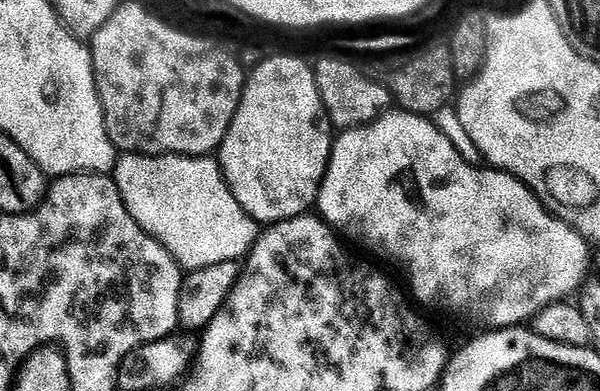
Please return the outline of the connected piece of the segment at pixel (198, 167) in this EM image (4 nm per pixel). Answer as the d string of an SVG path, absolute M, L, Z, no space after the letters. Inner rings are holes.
M121 153L116 160L114 177L118 192L122 196L122 204L126 204L126 212L134 216L138 228L158 240L158 244L162 244L162 248L166 248L166 252L174 256L181 271L191 272L210 268L210 264L243 259L262 233L261 223L253 220L242 208L242 204L234 200L234 192L230 192L224 173L220 170L220 163L215 157L189 158L186 154Z

